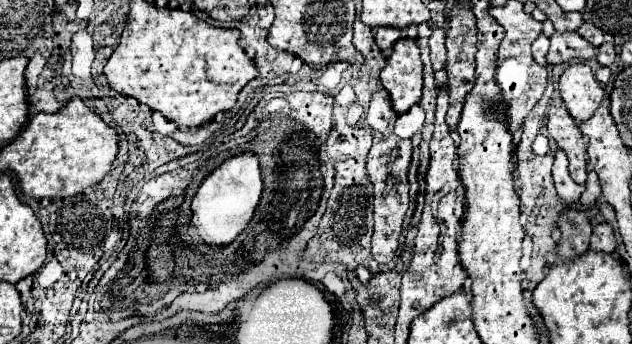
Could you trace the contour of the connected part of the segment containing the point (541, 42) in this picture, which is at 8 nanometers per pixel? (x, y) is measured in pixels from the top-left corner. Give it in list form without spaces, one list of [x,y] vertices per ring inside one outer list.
[[[540,34],[532,44],[532,56],[542,66],[546,64],[546,52],[548,52],[548,38],[544,34]]]

